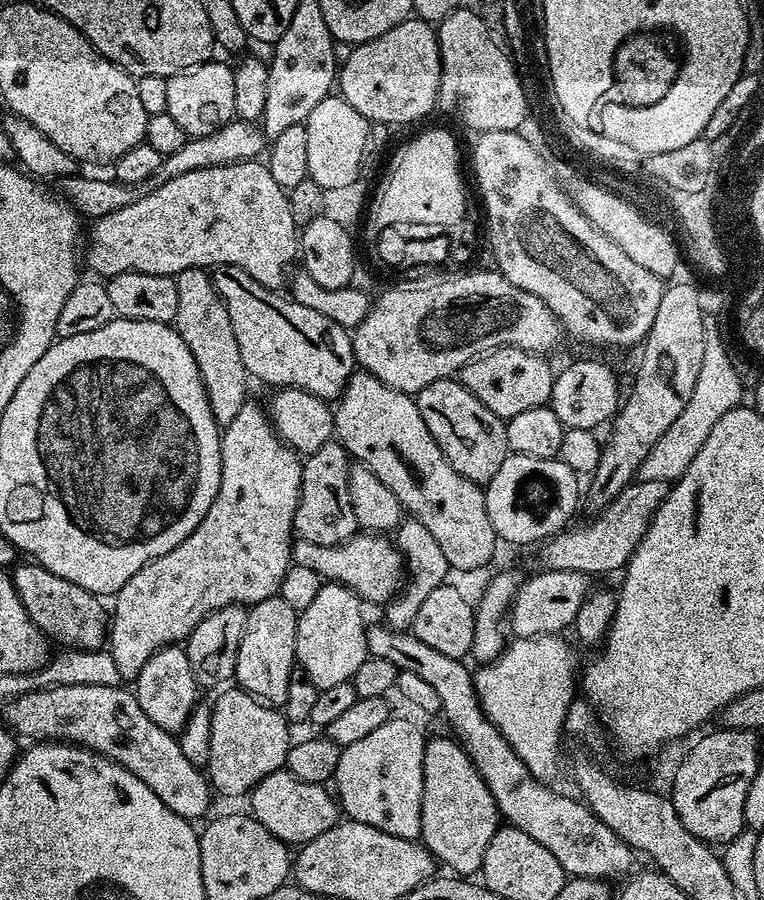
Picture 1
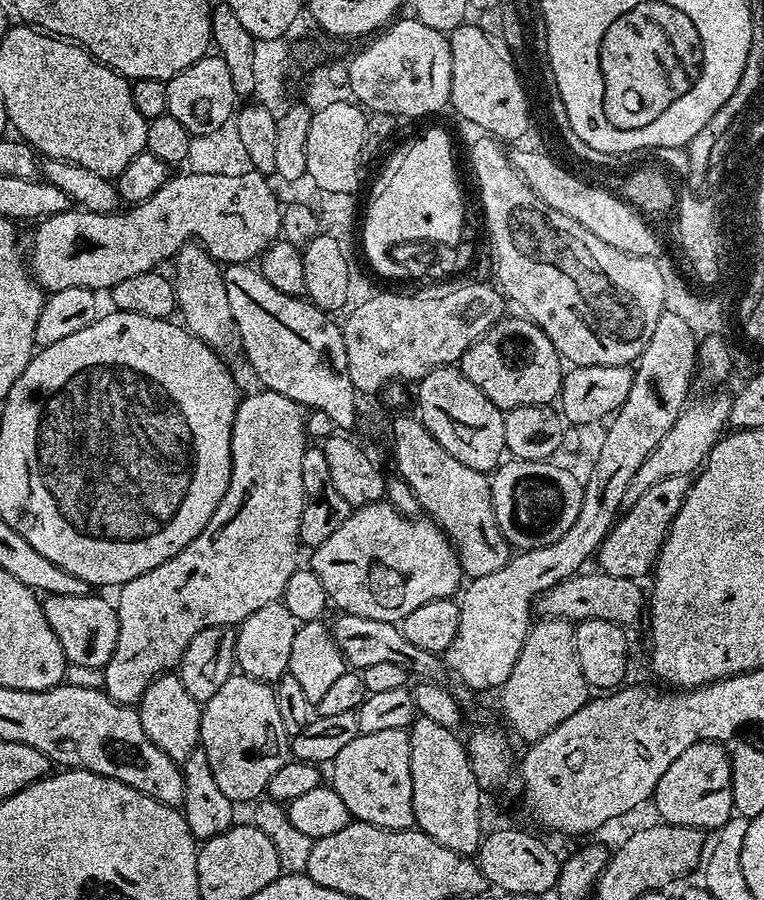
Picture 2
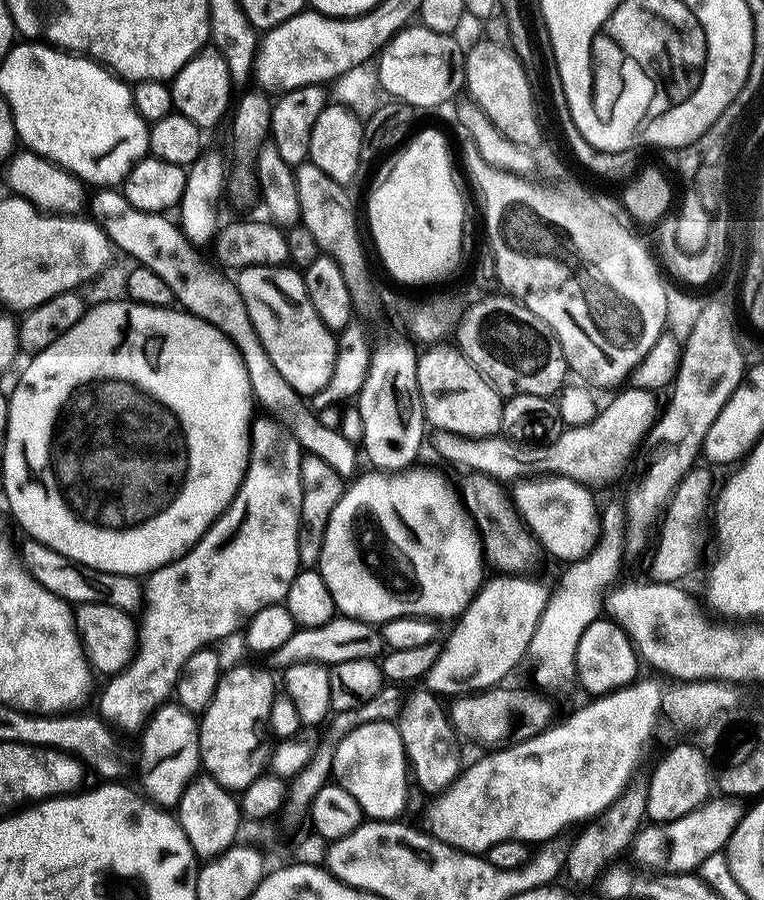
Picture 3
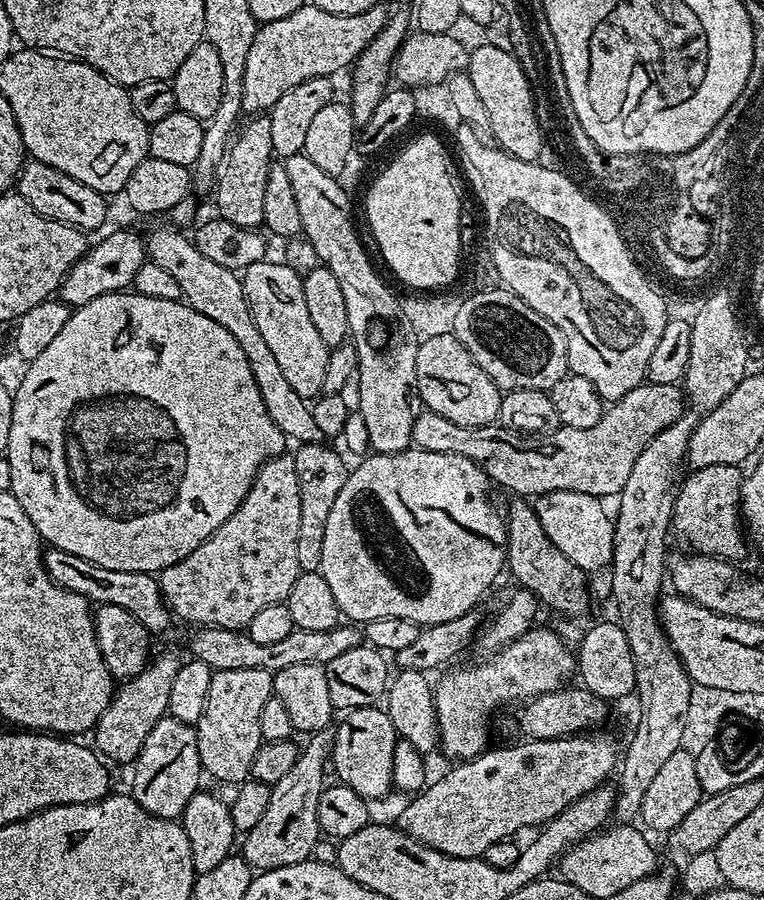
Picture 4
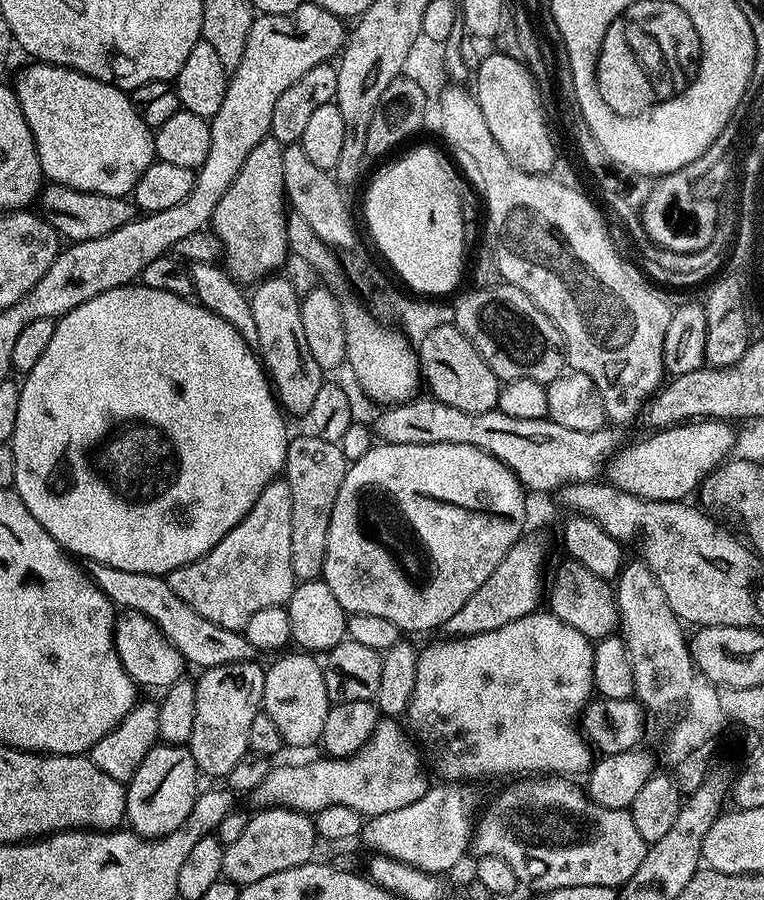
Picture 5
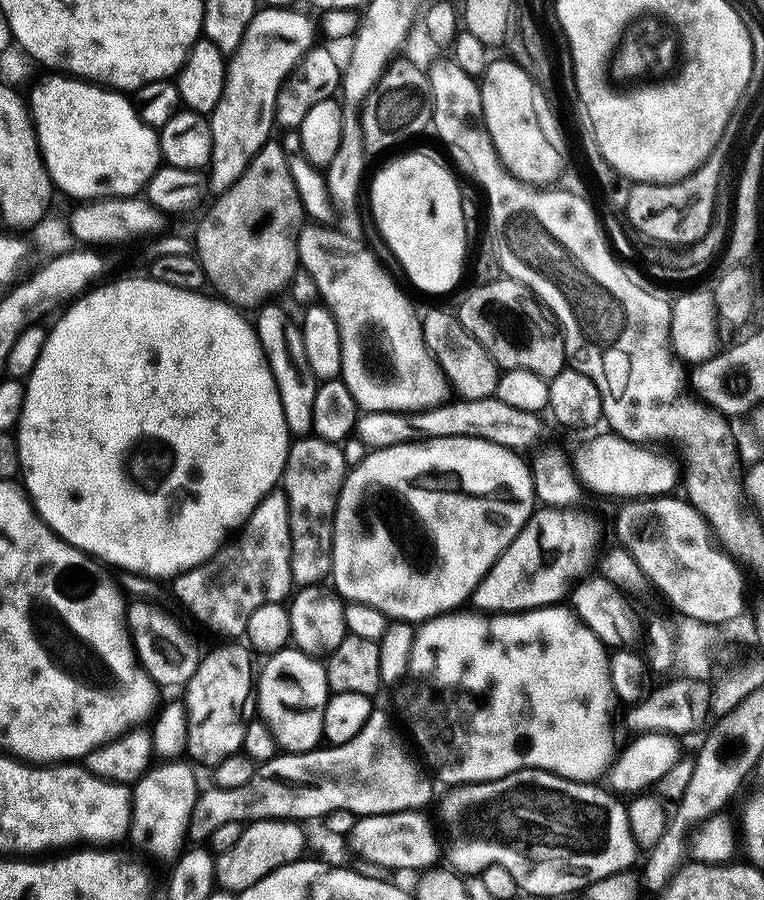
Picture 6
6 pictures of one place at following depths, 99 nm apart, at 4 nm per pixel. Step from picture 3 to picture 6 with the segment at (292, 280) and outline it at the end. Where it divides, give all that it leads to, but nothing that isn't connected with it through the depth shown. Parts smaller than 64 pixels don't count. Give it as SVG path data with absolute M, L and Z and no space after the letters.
M276 302L263 305L256 314L257 316L254 316L256 337L260 339L268 365L274 374L274 382L282 398L282 414L286 414L286 426L293 437L307 436L313 431L314 398L318 381L310 370L310 362L306 362L306 350L302 350L299 327L295 323L288 324L287 314L276 305Z

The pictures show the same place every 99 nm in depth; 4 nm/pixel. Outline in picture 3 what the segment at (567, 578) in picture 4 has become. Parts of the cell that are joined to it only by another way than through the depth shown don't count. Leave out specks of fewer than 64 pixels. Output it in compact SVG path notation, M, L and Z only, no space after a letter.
M482 472L471 473L467 478L462 504L478 533L483 559L488 564L492 563L501 573L519 573L523 569L520 567L532 556L534 541L512 507L509 493L500 489L503 488L501 481L493 480Z

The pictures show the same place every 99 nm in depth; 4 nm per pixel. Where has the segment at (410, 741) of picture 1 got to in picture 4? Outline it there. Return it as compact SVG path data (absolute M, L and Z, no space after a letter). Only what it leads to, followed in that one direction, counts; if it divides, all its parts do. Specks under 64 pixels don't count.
M383 707L353 708L341 723L335 725L337 738L330 759L331 767L336 767L335 779L354 790L363 800L375 802L388 791L393 791L392 771L394 770L394 754L398 737L390 722L387 711Z

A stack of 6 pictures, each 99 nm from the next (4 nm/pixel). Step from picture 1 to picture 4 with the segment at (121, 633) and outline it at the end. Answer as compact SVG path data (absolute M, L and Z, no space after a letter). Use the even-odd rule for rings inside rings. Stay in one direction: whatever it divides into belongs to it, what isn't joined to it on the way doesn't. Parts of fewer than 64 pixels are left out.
M281 454L272 457L260 468L252 489L222 526L198 550L186 558L174 562L174 566L159 573L160 589L164 603L177 621L189 620L192 626L247 629L250 618L265 606L283 604L288 599L296 579L300 577L298 566L298 518L302 518L302 498L298 490L296 457ZM164 652L157 660L155 657L137 676L132 676L119 685L94 729L95 751L105 761L113 765L135 765L146 738L150 738L150 730L154 730L160 719L168 715L170 686L174 686L174 674L180 669L181 663L181 657L176 657L172 652Z

